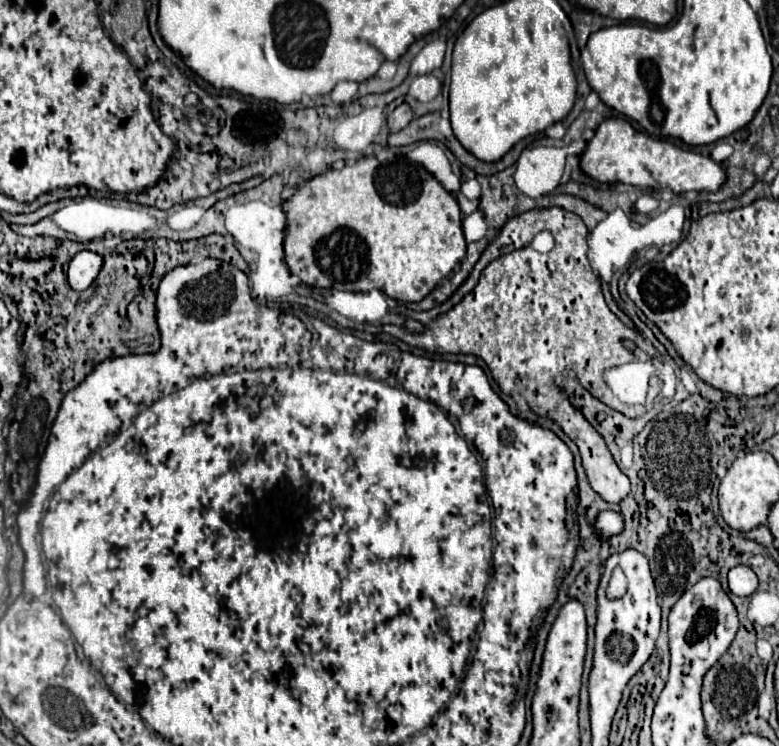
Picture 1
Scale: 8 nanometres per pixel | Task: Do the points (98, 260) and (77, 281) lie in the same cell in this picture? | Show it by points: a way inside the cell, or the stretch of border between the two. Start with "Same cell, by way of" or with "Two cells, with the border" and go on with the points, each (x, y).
Same cell, by way of (83, 264), (76, 277)

